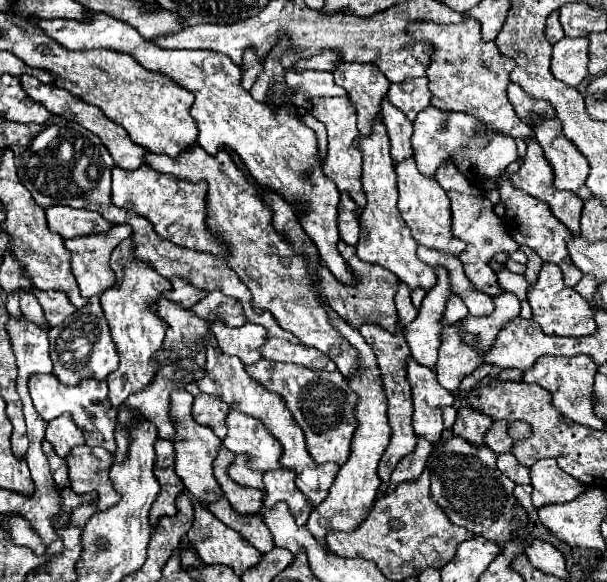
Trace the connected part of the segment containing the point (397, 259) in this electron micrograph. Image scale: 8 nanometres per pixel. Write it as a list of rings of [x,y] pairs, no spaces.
[[[377,121],[373,125],[373,133],[369,137],[361,137],[357,141],[361,153],[363,153],[363,191],[367,195],[367,205],[361,213],[361,237],[357,243],[357,257],[367,261],[367,263],[375,263],[381,265],[385,269],[389,269],[391,273],[397,275],[399,281],[407,283],[411,291],[415,289],[423,289],[425,293],[429,293],[433,289],[433,285],[437,283],[435,279],[435,269],[425,265],[415,249],[417,243],[411,237],[409,227],[405,225],[405,221],[401,219],[399,211],[397,211],[397,181],[395,181],[395,165],[391,161],[389,155],[389,137],[387,137],[387,129],[381,125],[381,121]]]

